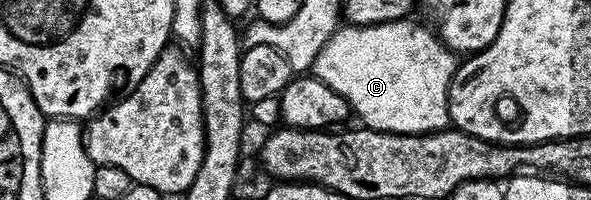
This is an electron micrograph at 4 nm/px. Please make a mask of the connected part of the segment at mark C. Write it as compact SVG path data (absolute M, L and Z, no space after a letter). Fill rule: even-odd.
M412 19L402 21L391 21L390 23L378 23L377 25L350 25L345 24L343 27L337 28L334 36L322 47L322 51L318 51L316 61L311 67L311 72L322 83L326 83L326 87L330 87L334 91L338 91L338 95L342 95L348 101L348 108L353 114L356 113L361 117L363 124L370 129L378 129L381 133L434 133L437 129L449 128L448 119L448 84L450 79L456 73L458 57L455 57L453 50L445 45L443 40L435 32L432 33L424 25L415 25Z

